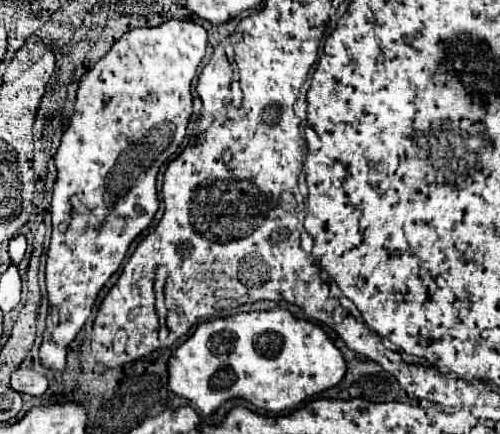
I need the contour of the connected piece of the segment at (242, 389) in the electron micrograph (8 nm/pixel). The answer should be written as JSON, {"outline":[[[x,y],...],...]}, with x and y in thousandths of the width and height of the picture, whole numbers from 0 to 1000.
{"outline":[[[568,707],[532,717],[472,721],[460,730],[436,730],[404,740],[388,772],[376,776],[336,832],[336,896],[360,915],[384,924],[408,956],[432,947],[452,919],[492,919],[516,942],[560,952],[592,938],[604,919],[644,906],[684,878],[692,859],[692,832],[664,781],[616,735],[588,730]]]}

